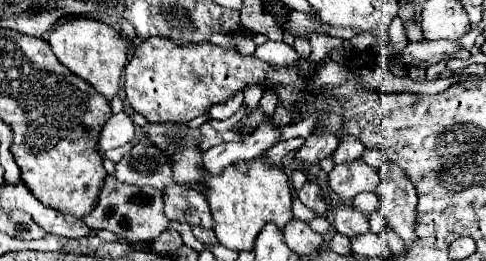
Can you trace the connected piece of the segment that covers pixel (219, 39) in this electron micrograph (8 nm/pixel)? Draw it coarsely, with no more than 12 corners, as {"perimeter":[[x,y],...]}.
{"perimeter":[[215,33],[211,44],[237,50],[233,36]]}

